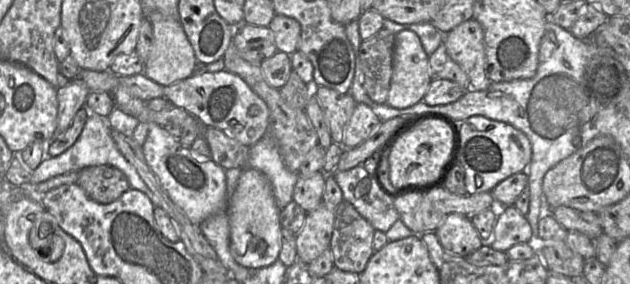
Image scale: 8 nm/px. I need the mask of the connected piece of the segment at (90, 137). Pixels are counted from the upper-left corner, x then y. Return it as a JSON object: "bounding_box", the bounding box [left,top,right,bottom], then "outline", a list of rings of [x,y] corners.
{"bounding_box":[31,114,172,210],"outline":[[[90,114],[84,125],[84,128],[77,139],[77,141],[68,148],[65,152],[52,158],[45,158],[43,162],[32,171],[31,180],[32,184],[39,184],[53,177],[63,175],[70,172],[79,172],[85,168],[95,165],[111,165],[117,167],[127,176],[132,189],[142,191],[145,193],[156,208],[162,210],[171,207],[172,200],[166,192],[158,185],[148,185],[139,174],[137,168],[123,156],[117,148],[112,137],[113,128],[111,127],[108,116],[99,116],[97,114]]]}

